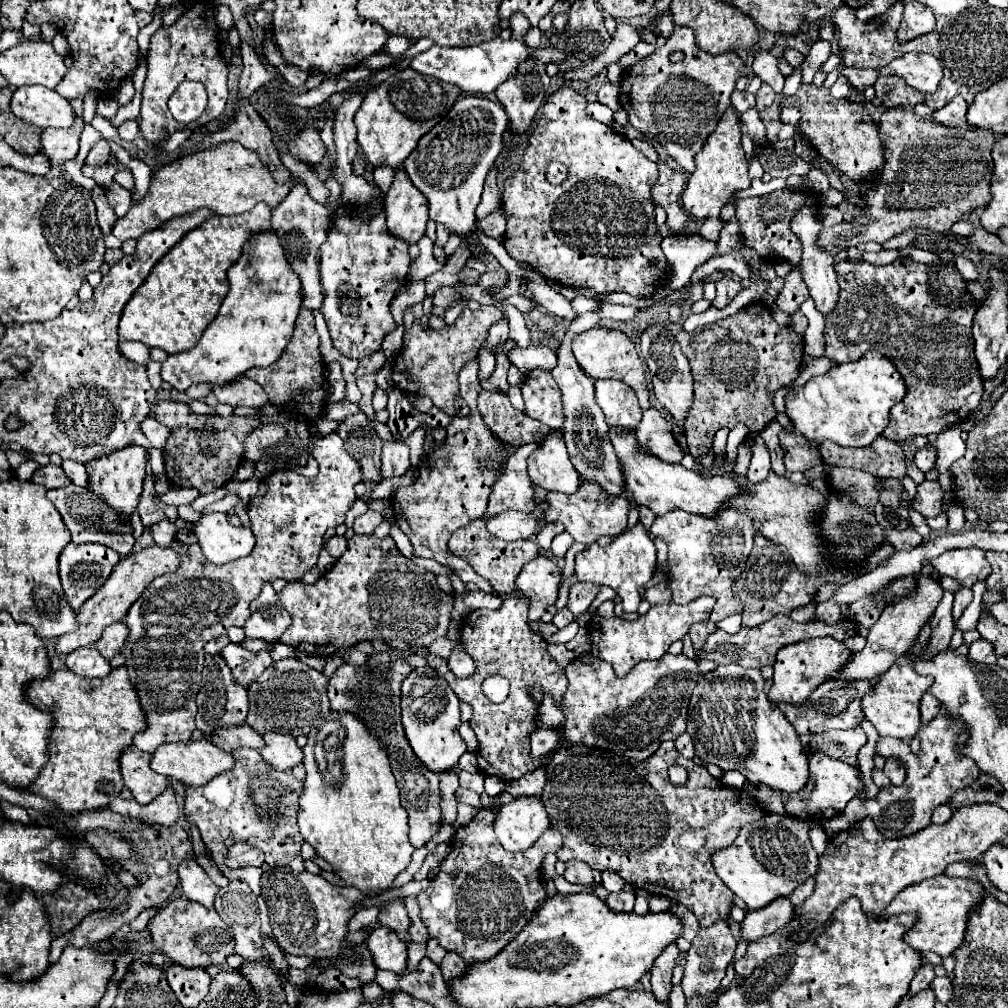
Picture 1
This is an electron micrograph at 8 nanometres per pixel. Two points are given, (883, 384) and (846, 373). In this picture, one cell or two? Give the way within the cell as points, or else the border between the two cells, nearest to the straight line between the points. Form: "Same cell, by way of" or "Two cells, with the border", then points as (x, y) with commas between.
Same cell, by way of (865, 384)

